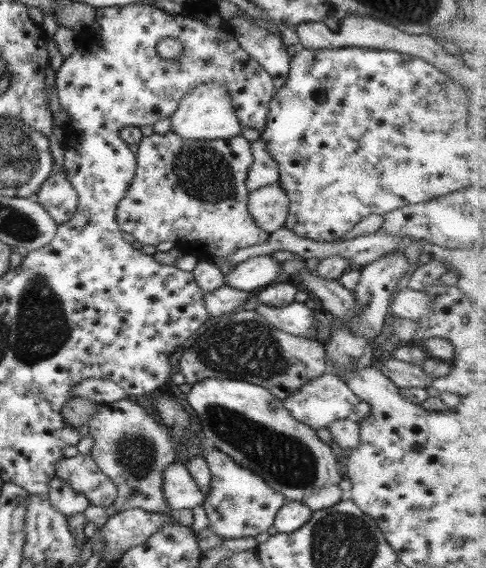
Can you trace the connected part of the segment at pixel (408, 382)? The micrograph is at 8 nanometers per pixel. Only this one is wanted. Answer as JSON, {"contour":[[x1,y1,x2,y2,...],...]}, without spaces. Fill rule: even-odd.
{"contour":[[394,358,387,359,378,369,398,388,426,389,432,380,431,376,428,376,420,366]]}

